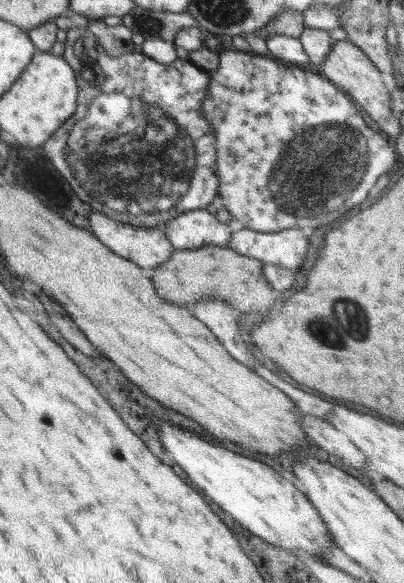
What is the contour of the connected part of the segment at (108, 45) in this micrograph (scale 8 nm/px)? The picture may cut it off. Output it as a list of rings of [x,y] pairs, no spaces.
[[[101,20],[90,21],[88,28],[101,43],[106,54],[112,58],[138,51],[132,41],[132,32],[123,24],[109,27]]]

